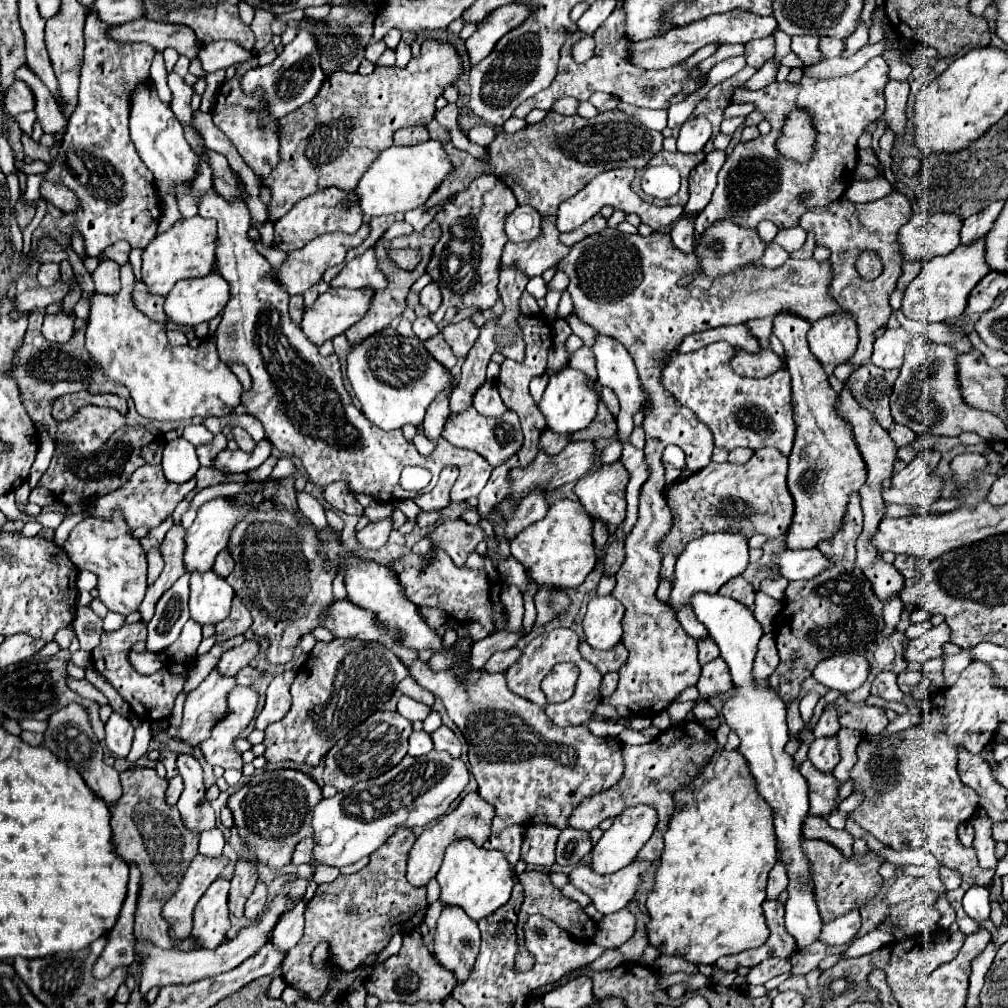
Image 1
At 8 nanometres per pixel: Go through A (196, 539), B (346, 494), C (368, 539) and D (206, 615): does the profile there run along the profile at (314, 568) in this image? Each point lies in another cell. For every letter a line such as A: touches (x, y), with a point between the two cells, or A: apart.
A: touches (252, 512)
B: apart
C: apart
D: touches (231, 586)

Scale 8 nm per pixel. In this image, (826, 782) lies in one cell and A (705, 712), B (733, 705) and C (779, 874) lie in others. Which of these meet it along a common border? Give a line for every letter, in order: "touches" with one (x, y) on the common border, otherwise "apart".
A: apart
B: touches (808, 790)
C: apart

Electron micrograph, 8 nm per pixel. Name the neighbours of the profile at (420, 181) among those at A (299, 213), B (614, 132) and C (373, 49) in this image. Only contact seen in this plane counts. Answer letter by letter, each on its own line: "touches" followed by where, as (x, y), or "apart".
A: touches (359, 202)
B: touches (447, 175)
C: apart

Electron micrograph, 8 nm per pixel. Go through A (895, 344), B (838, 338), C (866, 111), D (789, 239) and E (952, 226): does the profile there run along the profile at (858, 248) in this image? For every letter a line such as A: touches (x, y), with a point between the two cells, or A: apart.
A: touches (872, 349)
B: touches (857, 333)
C: touches (818, 206)
D: touches (803, 227)
E: touches (898, 238)

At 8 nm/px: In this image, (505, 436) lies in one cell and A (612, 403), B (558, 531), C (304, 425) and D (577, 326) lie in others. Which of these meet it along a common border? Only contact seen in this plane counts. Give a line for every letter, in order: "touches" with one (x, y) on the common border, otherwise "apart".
A: apart
B: apart
C: touches (469, 449)
D: apart

